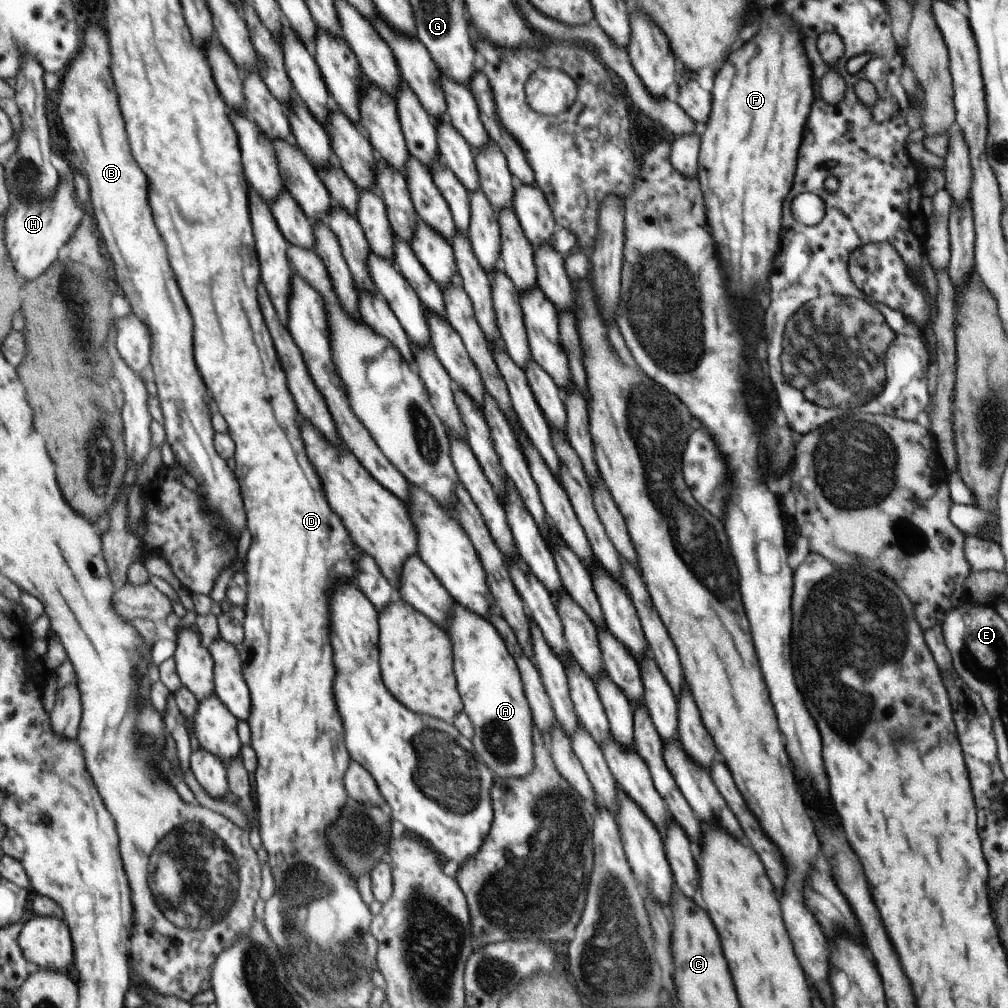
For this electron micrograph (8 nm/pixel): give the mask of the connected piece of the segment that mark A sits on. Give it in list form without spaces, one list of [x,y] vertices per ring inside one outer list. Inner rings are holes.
[[[453,600],[453,616],[446,624],[447,632],[451,632],[451,640],[455,640],[455,670],[459,676],[459,696],[463,696],[463,712],[473,724],[473,748],[481,756],[483,764],[496,777],[521,778],[529,774],[534,766],[533,712],[526,701],[520,674],[513,657],[507,652],[503,639],[495,627],[478,613],[474,613],[462,604]]]

